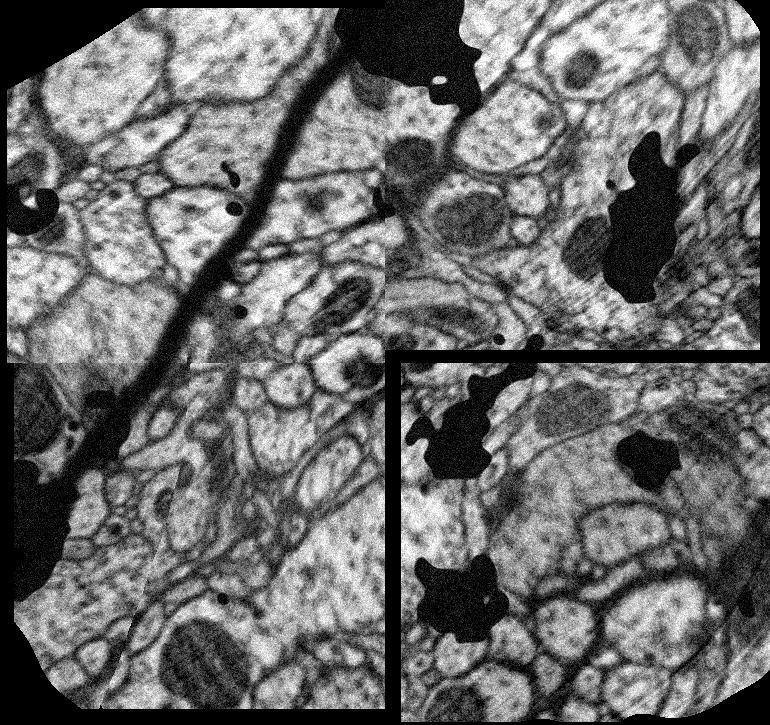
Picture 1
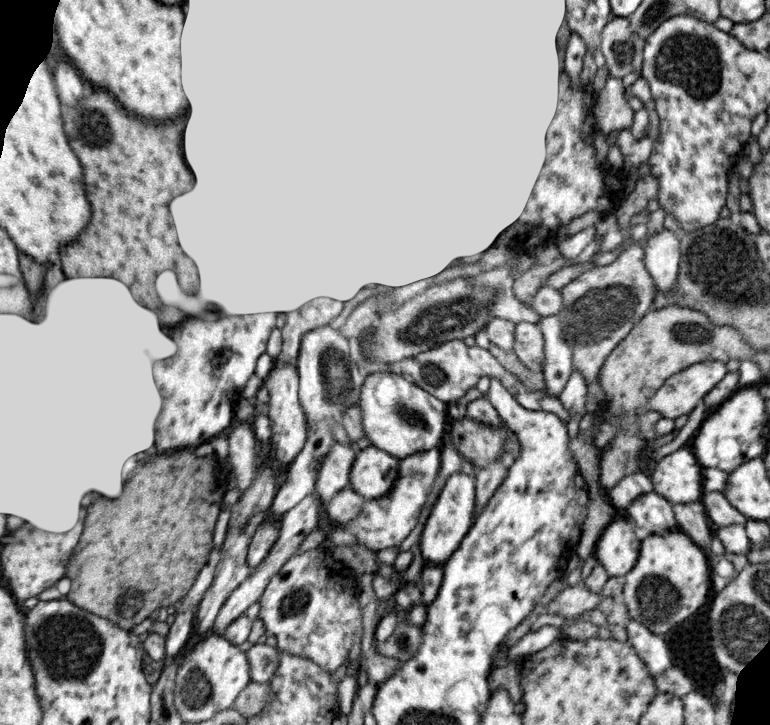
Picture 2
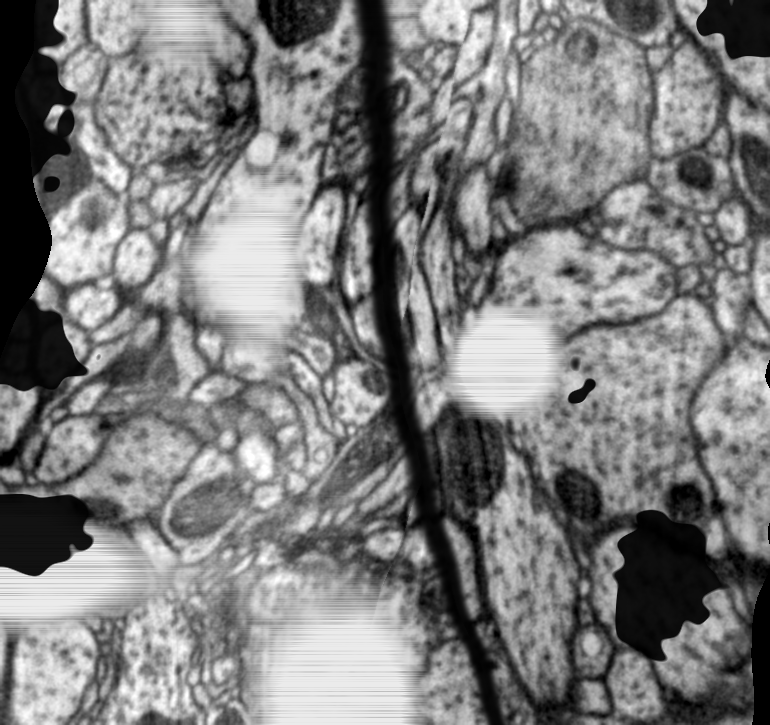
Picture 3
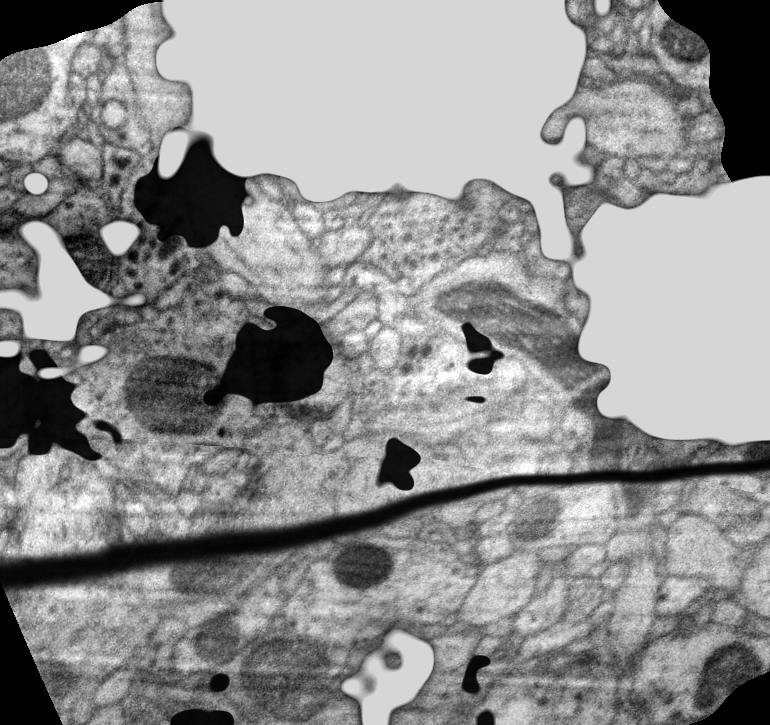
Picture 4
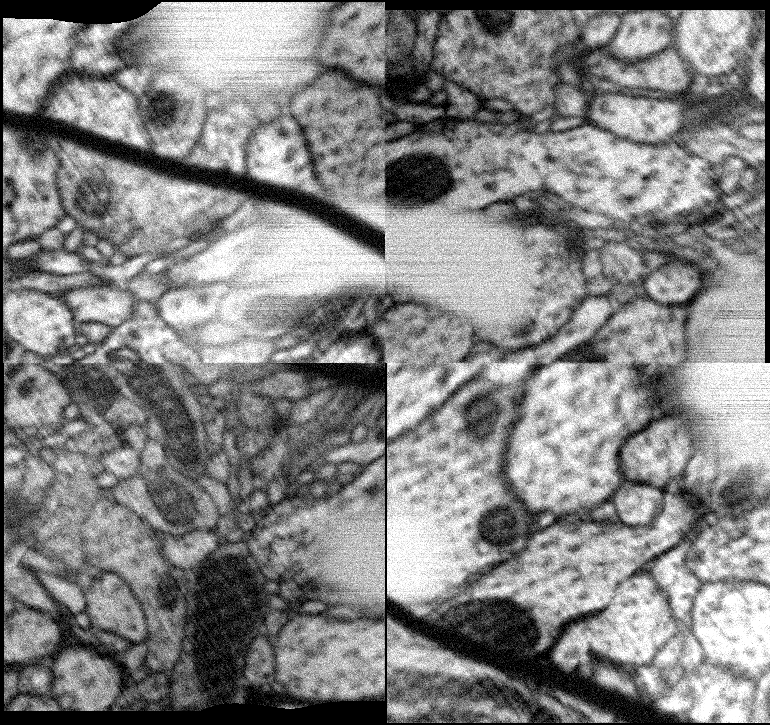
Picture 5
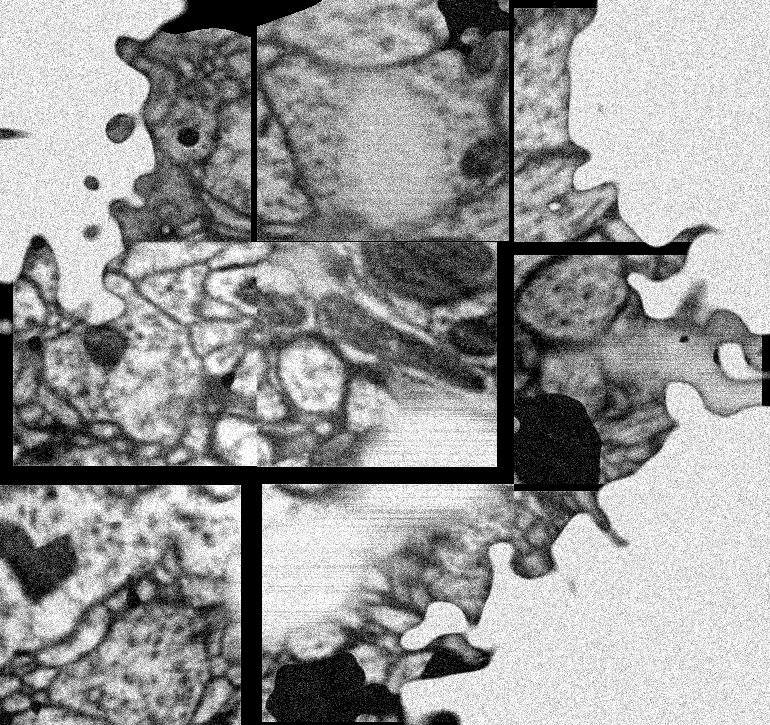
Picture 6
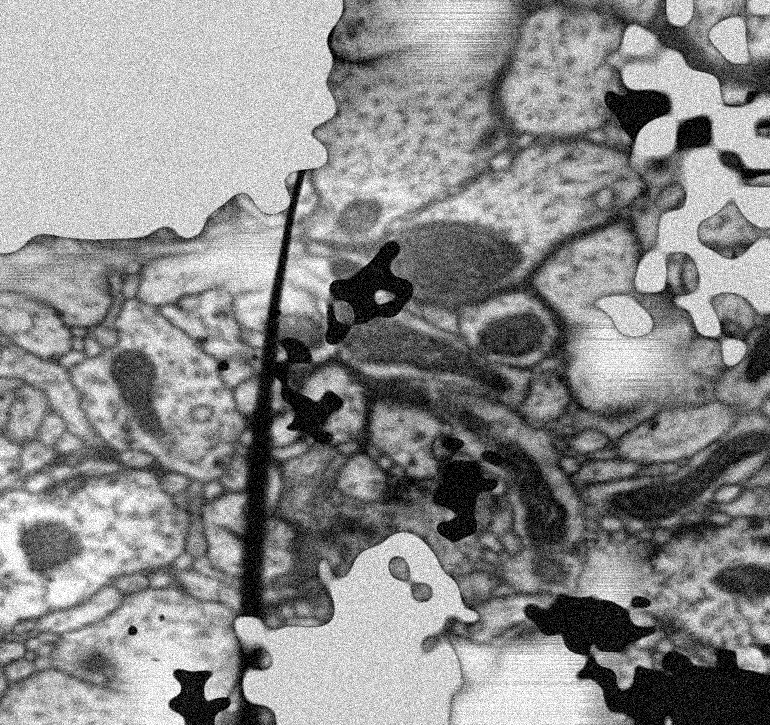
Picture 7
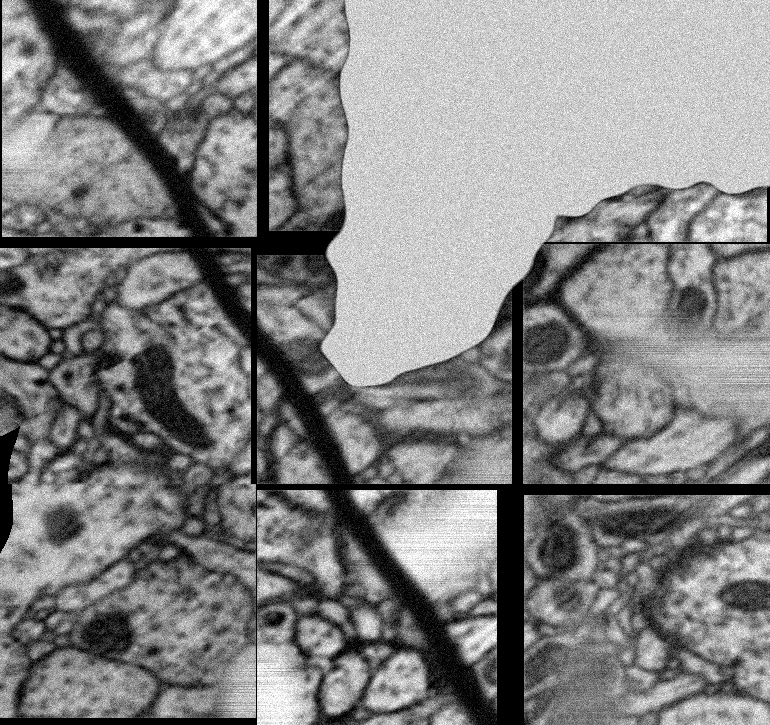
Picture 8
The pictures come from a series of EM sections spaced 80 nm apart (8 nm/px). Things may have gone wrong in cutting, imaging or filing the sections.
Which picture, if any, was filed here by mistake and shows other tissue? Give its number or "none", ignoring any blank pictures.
4

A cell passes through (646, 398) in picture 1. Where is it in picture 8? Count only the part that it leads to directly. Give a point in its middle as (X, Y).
(462, 642)

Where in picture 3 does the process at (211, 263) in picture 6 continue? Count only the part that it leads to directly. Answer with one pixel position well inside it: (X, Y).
(434, 253)

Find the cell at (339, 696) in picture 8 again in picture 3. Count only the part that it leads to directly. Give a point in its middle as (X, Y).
(93, 309)

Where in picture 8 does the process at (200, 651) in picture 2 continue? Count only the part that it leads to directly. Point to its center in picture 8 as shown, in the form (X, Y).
(16, 333)

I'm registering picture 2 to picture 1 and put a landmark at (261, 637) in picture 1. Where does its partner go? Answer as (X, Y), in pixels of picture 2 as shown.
(449, 689)

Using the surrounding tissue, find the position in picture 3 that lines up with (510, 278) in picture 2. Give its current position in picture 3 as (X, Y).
(318, 504)

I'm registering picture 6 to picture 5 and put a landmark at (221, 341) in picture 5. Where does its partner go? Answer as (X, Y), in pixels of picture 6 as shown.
(207, 315)

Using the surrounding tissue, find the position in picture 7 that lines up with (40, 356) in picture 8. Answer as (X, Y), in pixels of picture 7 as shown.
(62, 354)

